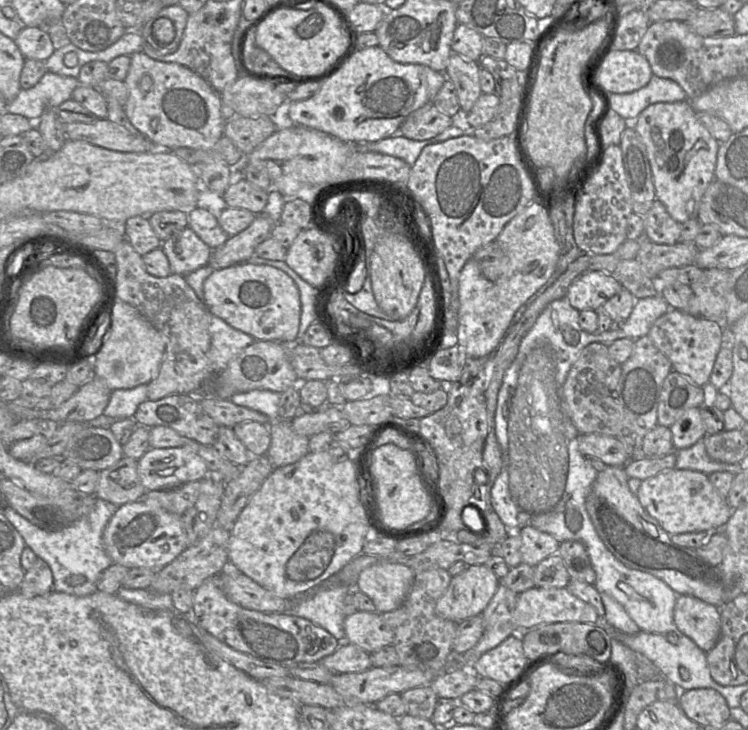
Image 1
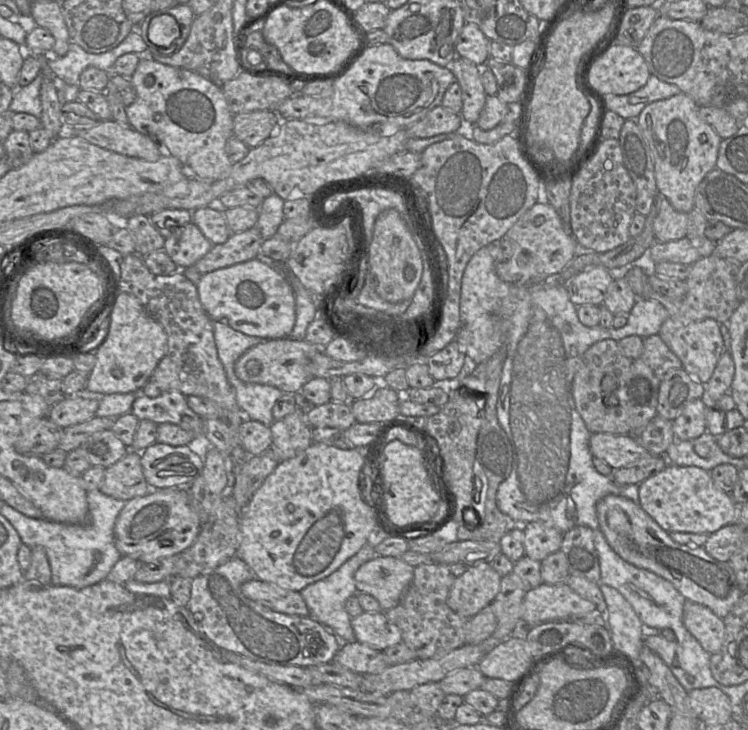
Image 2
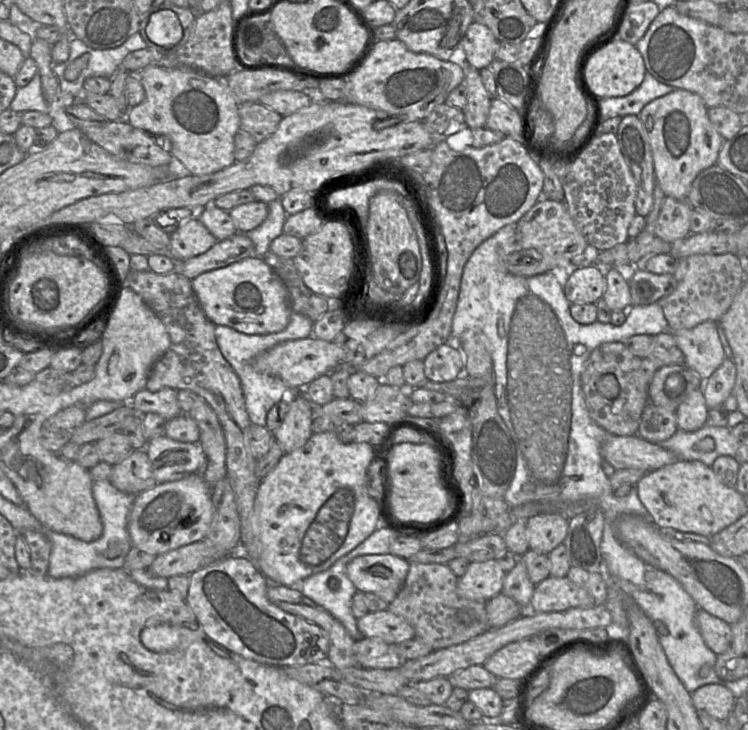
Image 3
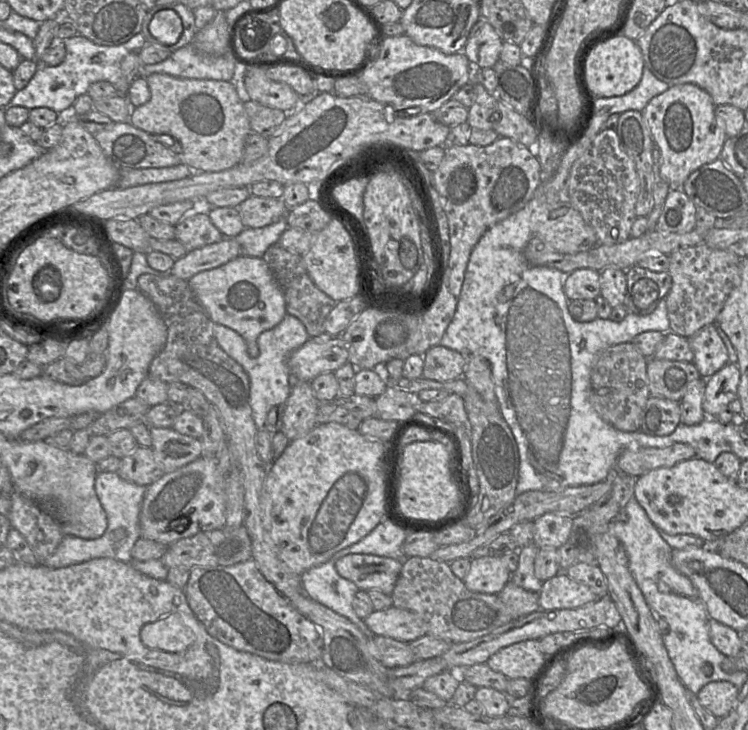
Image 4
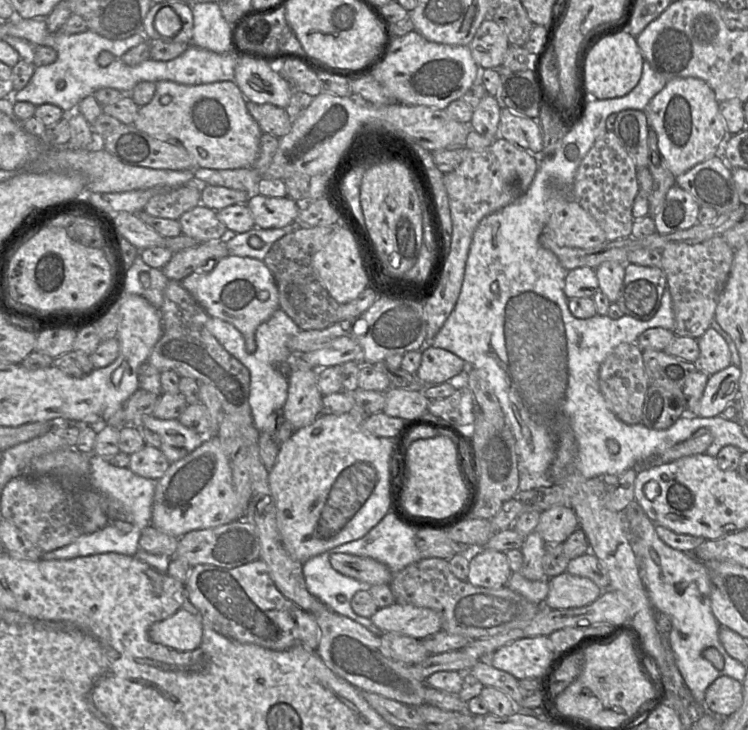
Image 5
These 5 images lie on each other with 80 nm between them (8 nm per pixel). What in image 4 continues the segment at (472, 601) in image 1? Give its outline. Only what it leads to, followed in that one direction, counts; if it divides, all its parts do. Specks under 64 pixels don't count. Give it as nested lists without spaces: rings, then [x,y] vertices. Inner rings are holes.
[[[500,556],[472,557],[463,581],[470,591],[498,594],[510,580],[511,574]]]

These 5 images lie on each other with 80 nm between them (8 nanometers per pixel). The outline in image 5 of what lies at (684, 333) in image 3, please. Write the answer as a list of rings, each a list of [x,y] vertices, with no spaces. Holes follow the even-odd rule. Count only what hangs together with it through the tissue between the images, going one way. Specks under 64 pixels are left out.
[[[709,327],[697,341],[700,355],[696,363],[701,371],[712,375],[732,364],[728,344],[714,328]]]

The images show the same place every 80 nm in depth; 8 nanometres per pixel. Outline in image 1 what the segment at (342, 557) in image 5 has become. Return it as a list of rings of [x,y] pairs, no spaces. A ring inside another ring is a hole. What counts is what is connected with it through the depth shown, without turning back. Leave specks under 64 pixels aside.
[[[380,561],[360,572],[355,588],[372,600],[378,613],[390,612],[402,605],[414,576],[407,565]]]

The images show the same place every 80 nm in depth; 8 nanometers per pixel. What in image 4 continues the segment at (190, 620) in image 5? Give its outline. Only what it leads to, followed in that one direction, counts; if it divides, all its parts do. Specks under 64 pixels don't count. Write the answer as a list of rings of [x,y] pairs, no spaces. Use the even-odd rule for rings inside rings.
[[[175,613],[146,624],[140,632],[142,643],[152,649],[167,652],[186,650],[194,641],[190,627]]]

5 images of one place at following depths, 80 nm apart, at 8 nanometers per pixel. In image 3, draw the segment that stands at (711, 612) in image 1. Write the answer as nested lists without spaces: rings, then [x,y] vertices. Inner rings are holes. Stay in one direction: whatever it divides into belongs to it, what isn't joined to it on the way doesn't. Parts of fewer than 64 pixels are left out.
[[[698,607],[695,625],[705,644],[715,653],[724,653],[731,644],[731,625]]]

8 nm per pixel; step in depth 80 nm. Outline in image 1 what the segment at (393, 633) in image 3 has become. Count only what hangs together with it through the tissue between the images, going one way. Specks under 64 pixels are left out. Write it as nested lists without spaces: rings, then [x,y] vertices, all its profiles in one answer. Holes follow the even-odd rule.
[[[356,611],[344,619],[346,641],[373,653],[392,644],[393,631],[385,623],[382,615],[375,612]]]

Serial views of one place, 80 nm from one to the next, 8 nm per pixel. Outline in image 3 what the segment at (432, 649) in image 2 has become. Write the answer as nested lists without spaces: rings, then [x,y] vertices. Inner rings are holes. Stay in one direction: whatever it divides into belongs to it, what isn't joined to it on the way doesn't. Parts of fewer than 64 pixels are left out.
[[[410,562],[404,584],[387,609],[404,618],[414,628],[414,638],[430,645],[433,650],[467,641],[489,629],[486,601],[461,597],[457,592],[458,578],[448,564]]]

